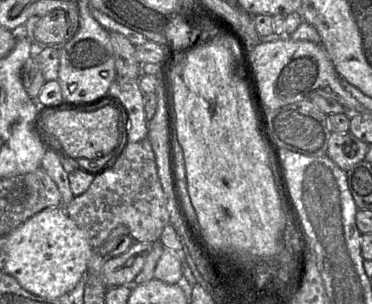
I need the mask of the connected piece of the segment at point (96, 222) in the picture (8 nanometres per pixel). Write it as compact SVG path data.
M148 137L135 143L127 141L114 166L94 177L89 189L75 196L65 212L86 233L93 248L103 245L110 232L119 225L129 228L134 242L158 241L164 227L170 223L170 217Z

